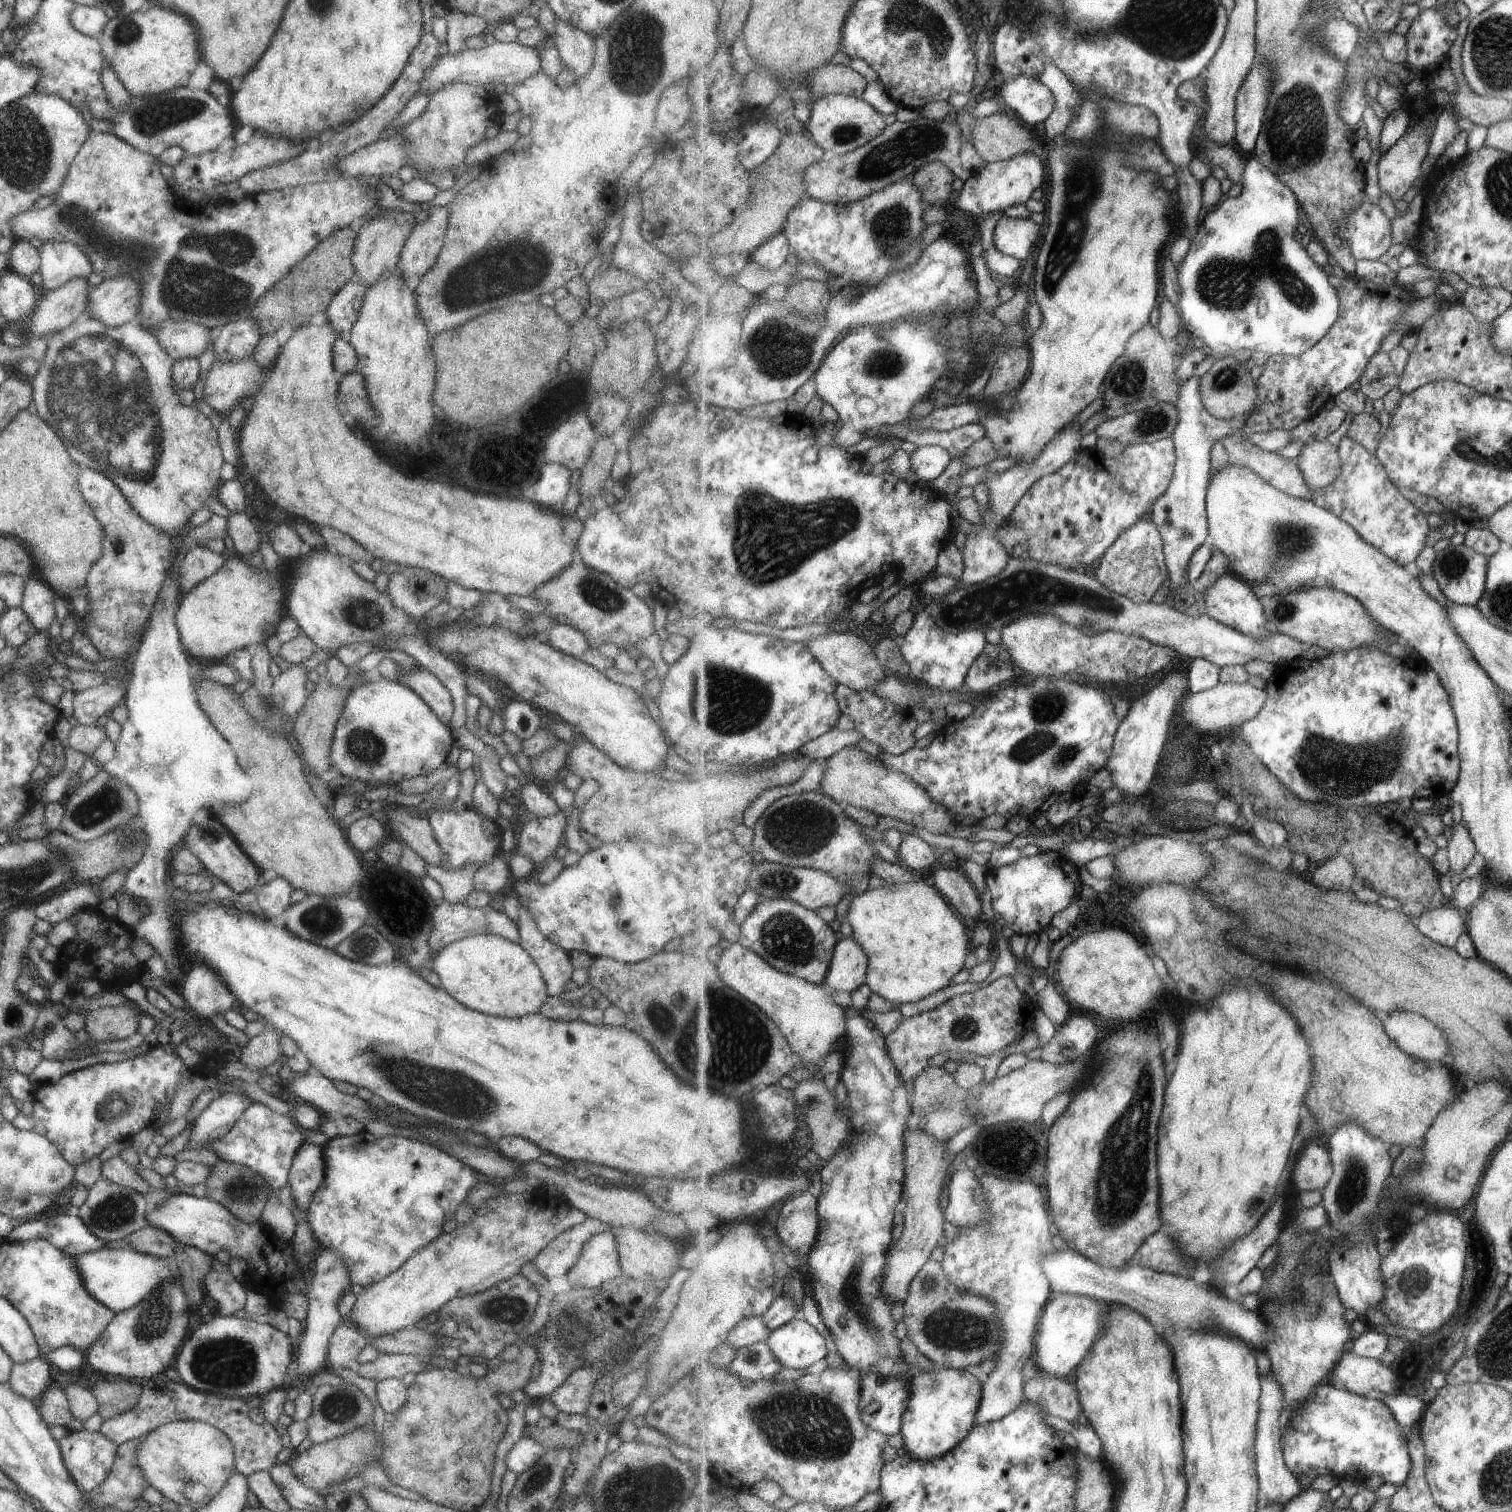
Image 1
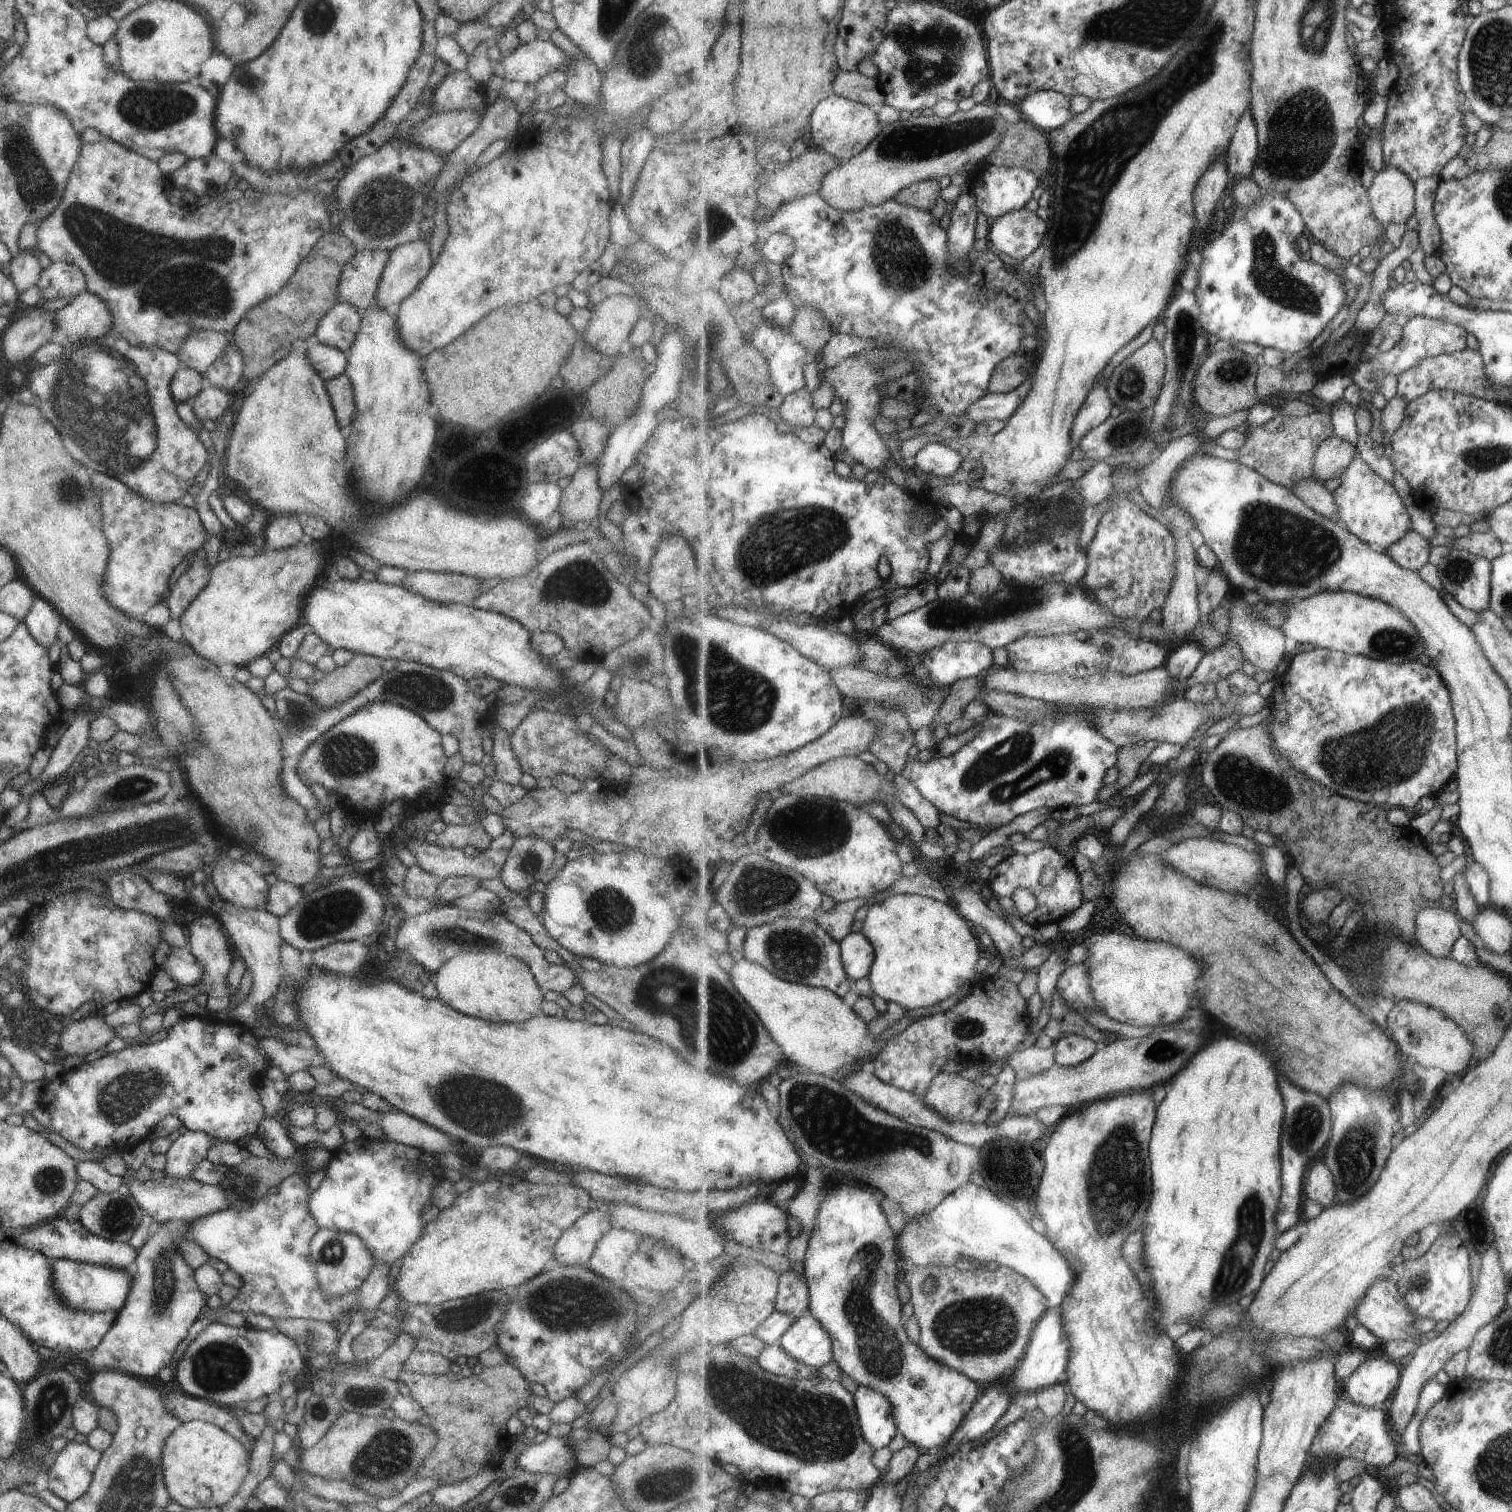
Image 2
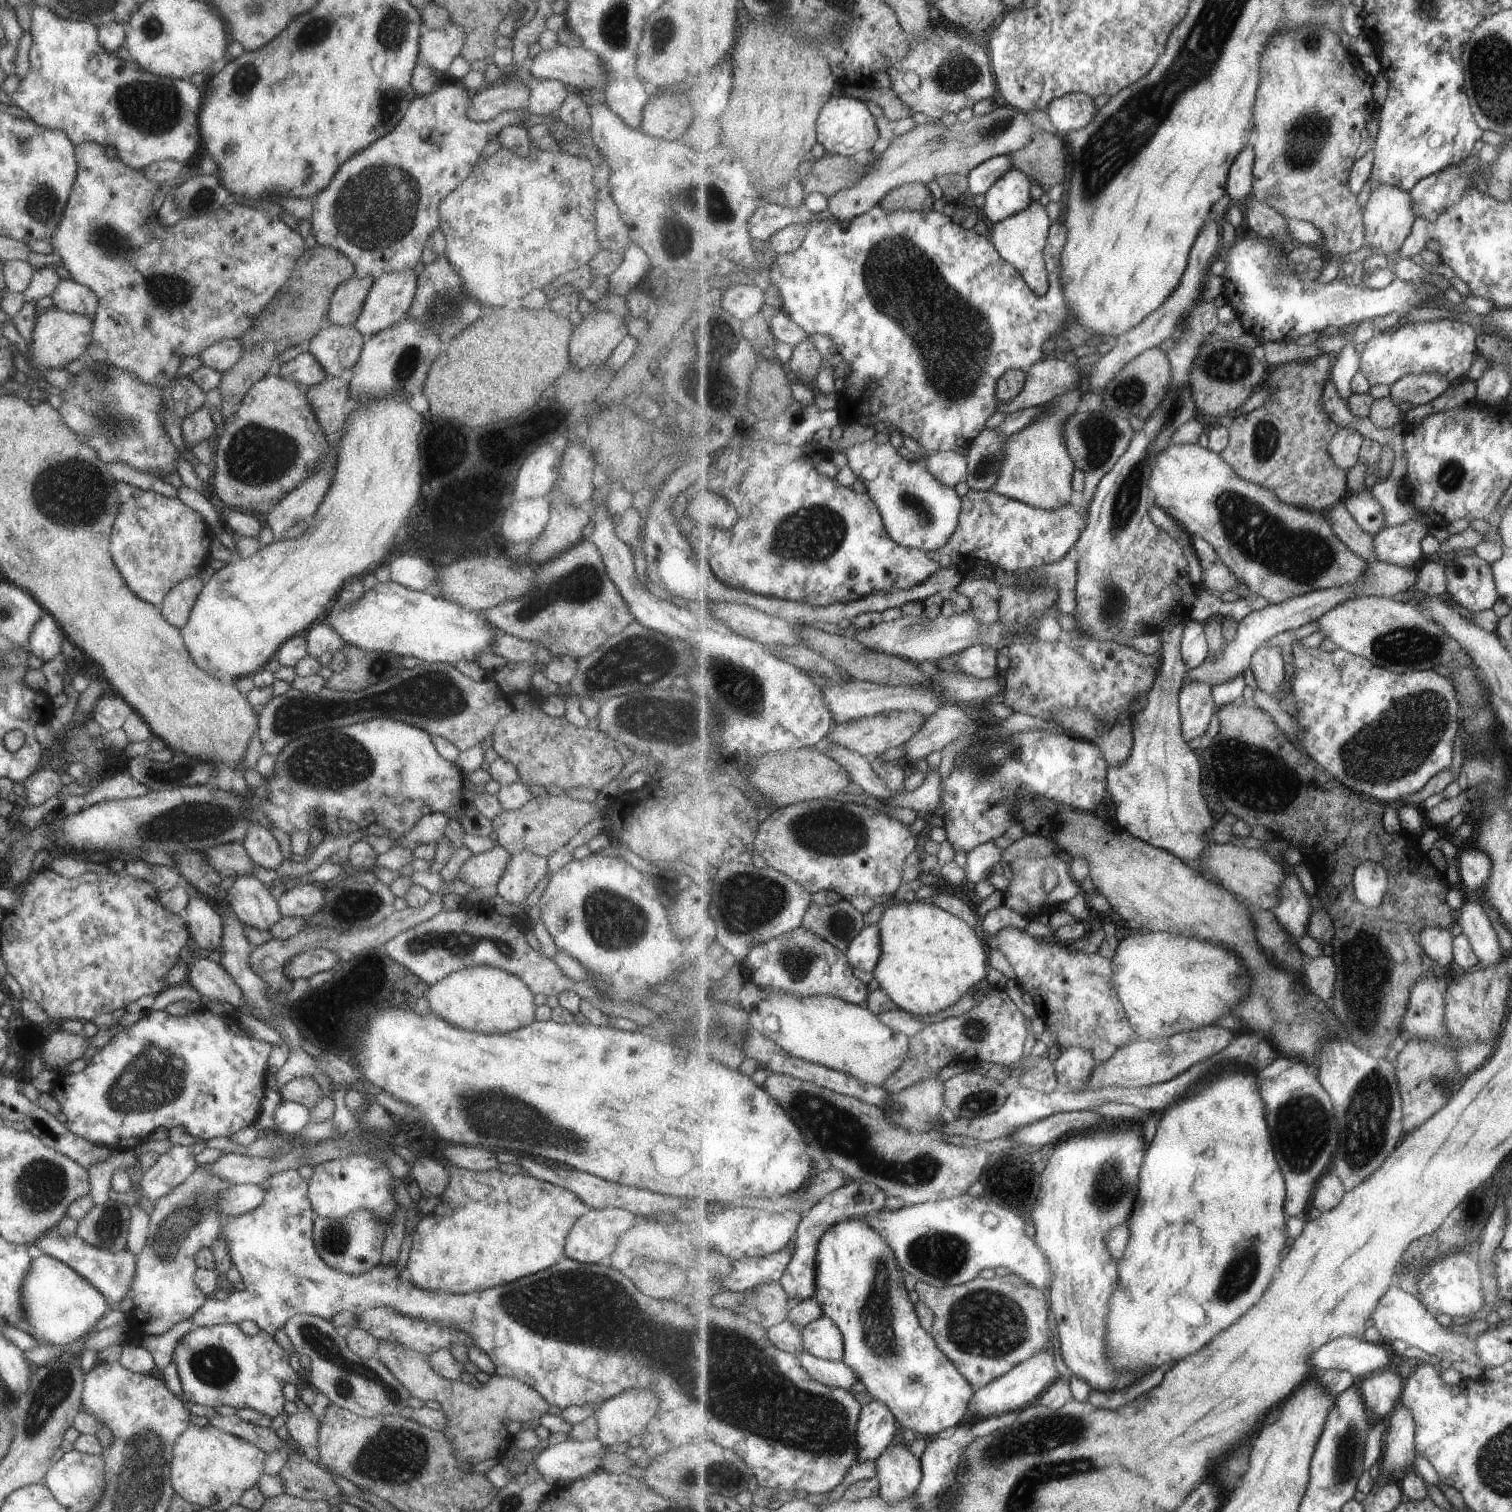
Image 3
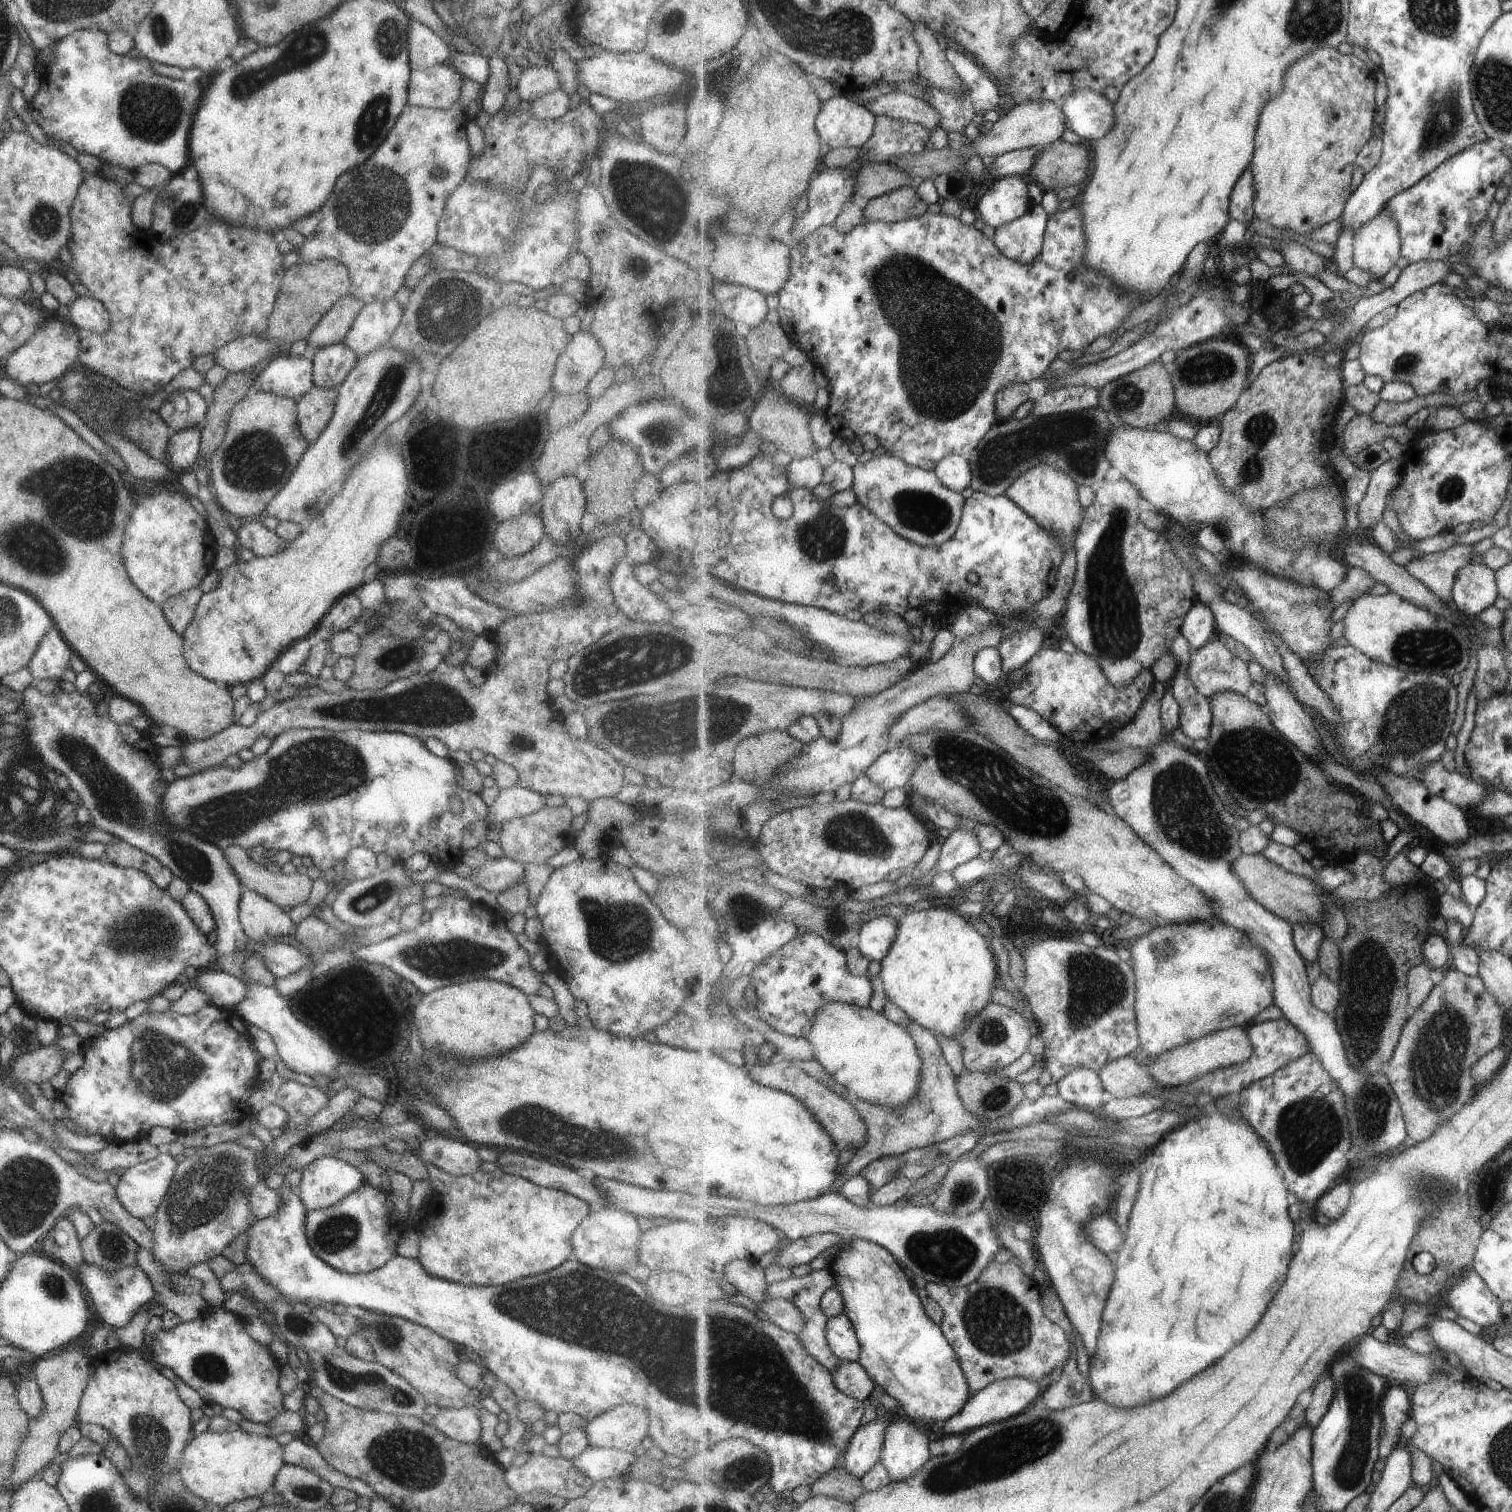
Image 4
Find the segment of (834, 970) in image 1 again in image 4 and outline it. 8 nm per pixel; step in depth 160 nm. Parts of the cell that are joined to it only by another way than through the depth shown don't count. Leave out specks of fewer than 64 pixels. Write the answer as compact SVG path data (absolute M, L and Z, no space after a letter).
M883 915L869 920L862 926L859 948L869 960L880 963L889 954L894 938L899 932L899 919Z

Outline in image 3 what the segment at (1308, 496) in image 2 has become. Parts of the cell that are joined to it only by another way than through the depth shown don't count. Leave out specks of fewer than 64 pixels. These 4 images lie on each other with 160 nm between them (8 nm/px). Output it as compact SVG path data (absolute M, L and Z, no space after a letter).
M1344 502L1333 505L1325 514L1331 521L1337 536L1347 545L1347 548L1363 560L1371 562L1376 554L1374 536L1359 526Z

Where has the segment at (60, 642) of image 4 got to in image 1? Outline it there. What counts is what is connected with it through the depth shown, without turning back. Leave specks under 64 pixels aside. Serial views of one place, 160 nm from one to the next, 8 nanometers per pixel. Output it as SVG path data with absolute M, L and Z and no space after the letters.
M31 574L24 579L19 607L36 631L47 633L54 618L54 593L45 581L31 578Z

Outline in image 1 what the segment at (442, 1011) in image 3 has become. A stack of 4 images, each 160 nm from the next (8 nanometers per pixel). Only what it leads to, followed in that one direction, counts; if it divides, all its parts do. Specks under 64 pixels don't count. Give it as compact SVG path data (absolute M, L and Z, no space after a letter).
M495 934L469 936L447 944L447 947L441 948L432 959L431 971L439 977L441 988L453 1000L476 1012L522 1018L527 1014L538 1013L542 1004L547 1000L545 984L533 958L515 940L505 940L503 936L495 936Z

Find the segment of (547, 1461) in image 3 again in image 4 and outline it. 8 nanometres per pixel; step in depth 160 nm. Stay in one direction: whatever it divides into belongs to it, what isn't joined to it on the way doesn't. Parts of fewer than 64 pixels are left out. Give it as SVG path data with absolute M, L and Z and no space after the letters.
M587 1445L579 1454L567 1459L577 1470L592 1481L614 1479L625 1475L627 1467L635 1460L631 1451L620 1451L614 1448L592 1447Z

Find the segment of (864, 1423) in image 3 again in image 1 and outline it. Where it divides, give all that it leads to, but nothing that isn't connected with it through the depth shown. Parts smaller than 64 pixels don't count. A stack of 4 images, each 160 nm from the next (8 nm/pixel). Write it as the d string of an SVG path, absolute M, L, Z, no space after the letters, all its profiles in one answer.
M873 1371L861 1378L861 1412L867 1425L887 1436L902 1431L903 1417L908 1410L911 1379L906 1373L884 1377Z

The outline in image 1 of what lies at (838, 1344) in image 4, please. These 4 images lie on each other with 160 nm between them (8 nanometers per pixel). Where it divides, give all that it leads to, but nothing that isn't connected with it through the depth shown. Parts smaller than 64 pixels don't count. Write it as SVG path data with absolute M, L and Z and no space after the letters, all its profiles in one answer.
M801 1316L774 1330L767 1342L783 1366L795 1370L802 1368L810 1371L822 1366L824 1358L827 1358L829 1351L832 1351L830 1339L823 1336L815 1326L811 1326Z

